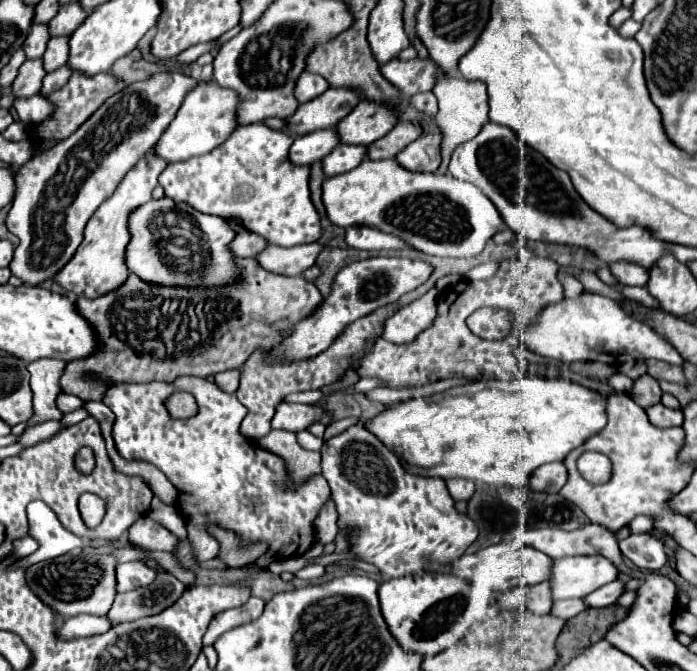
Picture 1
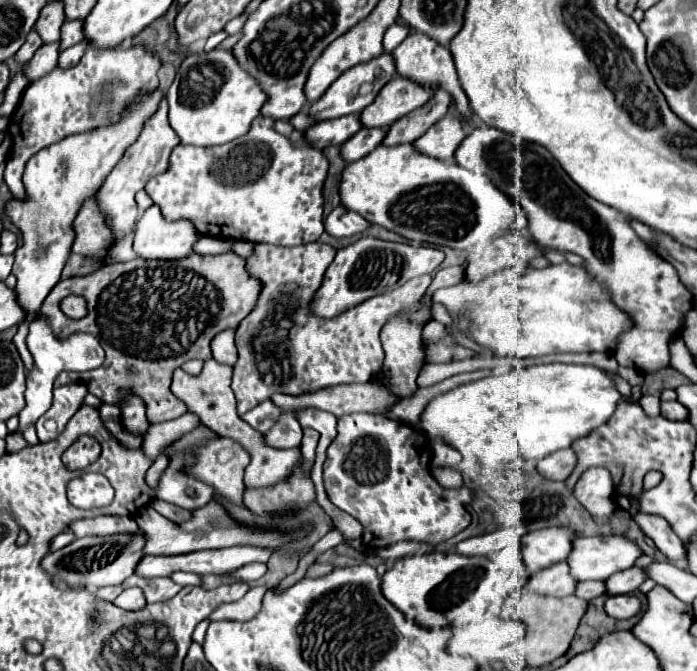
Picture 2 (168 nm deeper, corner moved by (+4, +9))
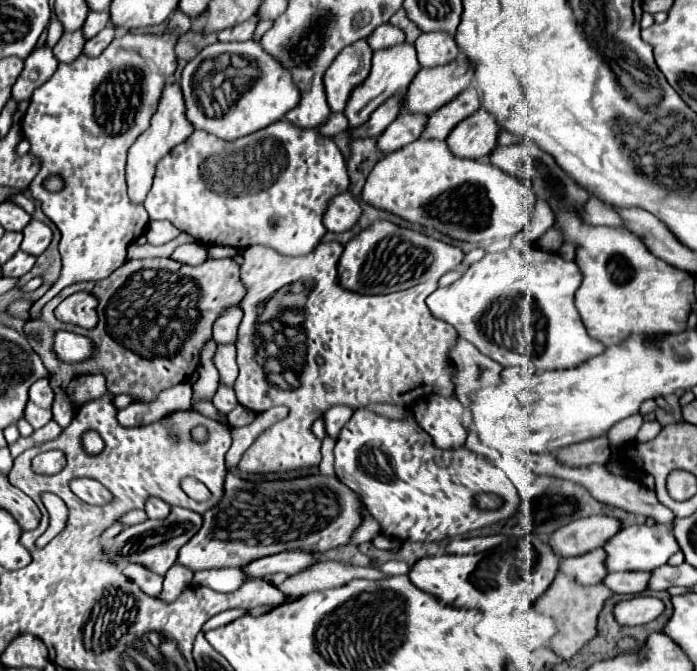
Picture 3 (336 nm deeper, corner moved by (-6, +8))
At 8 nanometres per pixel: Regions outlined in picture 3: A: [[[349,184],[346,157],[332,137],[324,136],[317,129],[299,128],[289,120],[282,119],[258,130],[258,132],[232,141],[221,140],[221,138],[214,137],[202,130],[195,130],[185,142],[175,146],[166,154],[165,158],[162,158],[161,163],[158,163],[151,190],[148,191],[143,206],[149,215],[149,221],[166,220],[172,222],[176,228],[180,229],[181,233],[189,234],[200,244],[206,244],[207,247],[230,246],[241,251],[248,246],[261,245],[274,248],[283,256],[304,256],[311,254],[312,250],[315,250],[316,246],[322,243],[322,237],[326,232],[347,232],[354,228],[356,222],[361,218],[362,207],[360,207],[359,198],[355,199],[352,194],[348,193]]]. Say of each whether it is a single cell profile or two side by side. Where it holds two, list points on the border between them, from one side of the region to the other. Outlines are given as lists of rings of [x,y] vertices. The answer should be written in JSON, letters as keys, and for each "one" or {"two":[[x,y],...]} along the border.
{"A":{"two":[[347,191],[343,191],[335,196],[325,209],[322,220],[323,225],[328,230]]}}

